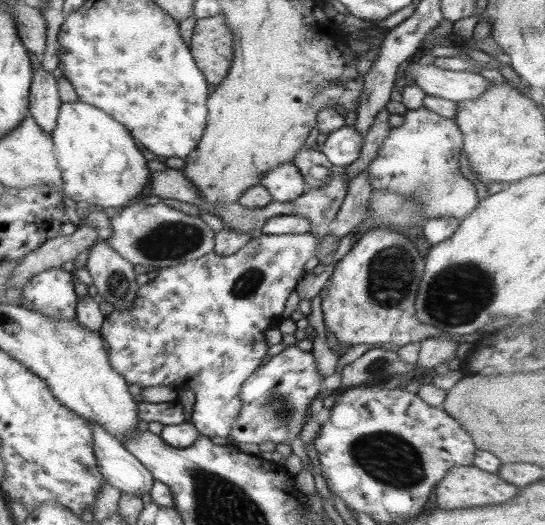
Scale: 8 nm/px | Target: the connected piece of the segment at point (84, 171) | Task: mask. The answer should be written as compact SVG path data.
M82 101L61 103L51 129L53 156L59 167L63 196L100 207L116 207L136 197L151 171L130 134L107 113Z

